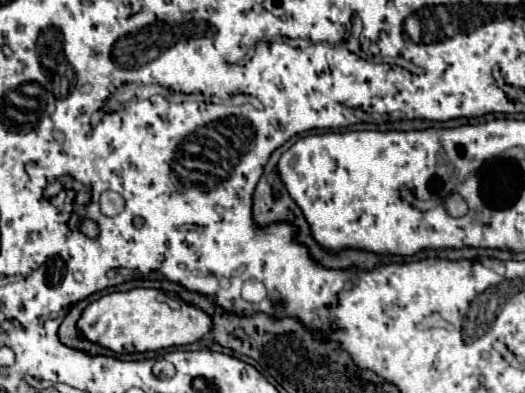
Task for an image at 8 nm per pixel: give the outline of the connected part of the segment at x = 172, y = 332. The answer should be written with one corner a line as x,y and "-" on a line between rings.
146,287
108,293
84,309
78,329
86,339
112,349
114,353
144,353
180,347
194,343
212,331
212,317
206,311
192,305
172,309
160,301
160,295
162,291

